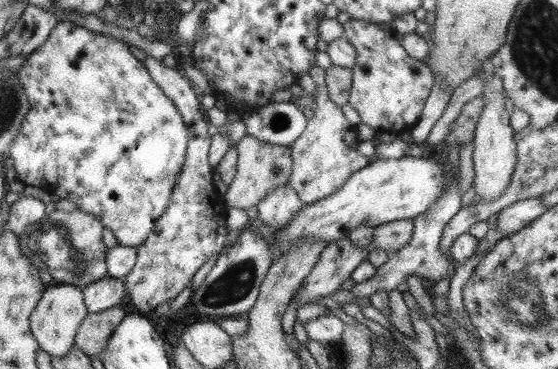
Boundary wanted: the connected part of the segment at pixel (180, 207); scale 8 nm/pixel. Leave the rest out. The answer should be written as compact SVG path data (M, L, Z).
M147 54L143 62L152 79L166 97L174 102L187 126L189 138L186 162L172 190L168 207L156 221L152 234L143 245L136 248L136 263L123 278L128 288L128 301L132 302L136 311L151 317L160 303L176 298L210 256L222 252L229 230L225 218L228 207L214 184L214 169L208 160L211 146L210 121L201 105L201 94L181 70L170 68L160 59Z

